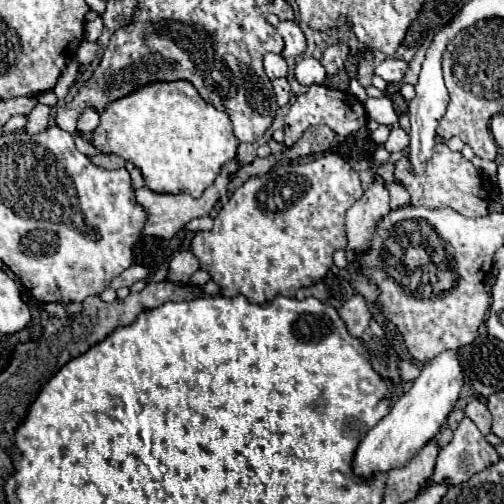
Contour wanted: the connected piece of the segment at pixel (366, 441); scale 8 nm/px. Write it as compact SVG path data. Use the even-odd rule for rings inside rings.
M446 349L432 361L424 363L410 391L406 391L392 403L390 413L384 419L380 419L358 445L354 457L354 473L370 477L376 471L388 471L392 467L406 465L414 451L422 449L430 439L436 437L442 423L450 415L454 403L458 401L462 385L464 385L464 373L456 351Z

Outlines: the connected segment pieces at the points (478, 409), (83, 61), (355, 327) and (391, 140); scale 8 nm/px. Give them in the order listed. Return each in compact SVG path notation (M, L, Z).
M474 397L474 399L470 399L470 403L466 405L466 409L464 409L464 413L476 423L476 427L484 433L484 435L488 435L490 433L490 423L492 423L492 415L488 413L488 409L486 409L486 405L484 405L484 401L480 401L478 397Z
M82 41L82 45L76 51L76 59L80 65L88 65L92 63L92 59L96 57L98 51L98 43L96 41Z
M354 293L354 295L340 307L340 317L346 321L350 335L362 337L362 333L368 329L368 323L370 323L372 313L370 313L368 303L364 301L364 297L360 297L358 293Z
M394 125L392 131L390 131L388 141L384 143L386 151L390 151L390 153L398 153L398 151L404 151L408 145L410 145L410 137L408 137L408 133L406 133L402 127Z

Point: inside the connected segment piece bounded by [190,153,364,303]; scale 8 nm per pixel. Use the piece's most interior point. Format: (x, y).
(260, 254)

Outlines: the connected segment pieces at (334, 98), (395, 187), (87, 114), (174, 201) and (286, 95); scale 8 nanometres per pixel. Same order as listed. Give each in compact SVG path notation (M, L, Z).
M308 87L308 93L296 97L296 101L290 105L290 111L284 119L284 145L292 147L308 127L320 125L320 123L328 125L338 135L350 135L350 133L358 131L360 127L364 127L368 121L364 105L360 101L356 101L352 107L348 103L348 99L350 99L350 95L336 91L336 89L330 89L330 87Z
M374 173L372 179L374 179L374 181L380 181L380 183L388 189L388 193L390 193L390 207L392 207L392 209L400 209L400 207L410 205L410 195L408 195L408 191L406 191L402 185L398 185L398 183L388 183L388 181L384 181L378 173Z
M86 109L82 113L82 117L78 119L78 129L76 131L82 137L90 137L90 133L96 129L96 125L98 125L98 113L94 109Z
M236 159L230 161L230 163L226 163L222 167L212 187L206 189L200 199L194 199L194 197L184 195L184 193L178 193L178 195L160 195L160 193L154 193L154 191L150 191L150 189L146 189L146 187L134 189L134 201L136 201L140 207L144 207L146 215L148 215L148 217L146 217L146 223L144 223L144 227L142 227L142 233L144 233L144 235L162 237L162 239L170 239L170 237L174 237L190 219L208 215L210 209L214 207L221 196L227 193L230 177L232 173L236 173L236 169L238 169L238 161L236 161Z
M274 79L272 81L272 87L274 87L274 93L276 93L276 99L278 99L278 105L286 105L290 101L290 85L286 79Z

